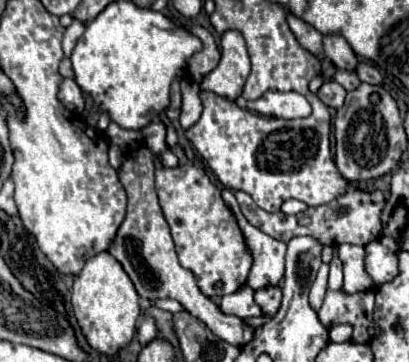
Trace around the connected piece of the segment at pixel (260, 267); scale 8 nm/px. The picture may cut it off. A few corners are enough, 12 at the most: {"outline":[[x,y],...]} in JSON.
{"outline":[[231,189],[223,199],[235,213],[253,253],[251,289],[277,287],[283,279],[285,243],[253,227]]}

